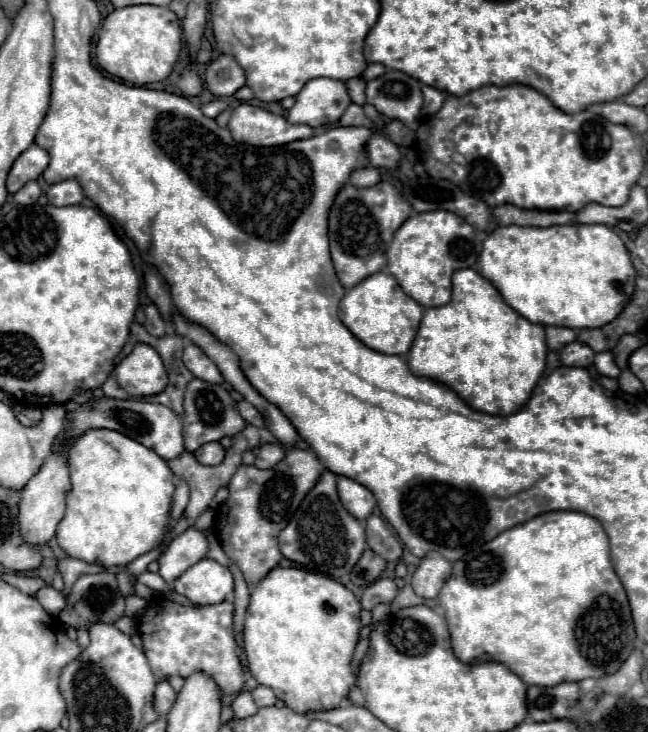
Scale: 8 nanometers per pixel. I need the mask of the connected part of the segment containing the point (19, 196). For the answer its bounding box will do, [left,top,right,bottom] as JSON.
[14,181,40,205]

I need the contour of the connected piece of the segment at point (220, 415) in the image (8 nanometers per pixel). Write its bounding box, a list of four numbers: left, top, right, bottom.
[182,379,246,453]

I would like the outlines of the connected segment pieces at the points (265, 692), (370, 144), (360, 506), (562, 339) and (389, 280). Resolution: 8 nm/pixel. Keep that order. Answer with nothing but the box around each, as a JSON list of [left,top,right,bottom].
[[252,685,278,707],[364,133,400,169],[336,475,376,521],[546,327,576,351],[338,271,422,355]]

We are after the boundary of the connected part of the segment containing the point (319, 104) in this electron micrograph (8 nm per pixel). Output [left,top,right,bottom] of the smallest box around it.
[286,79,350,129]

